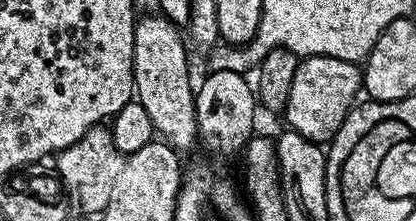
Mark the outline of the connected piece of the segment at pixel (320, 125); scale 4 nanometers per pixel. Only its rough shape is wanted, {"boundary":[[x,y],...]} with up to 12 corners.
{"boundary":[[335,57],[301,58],[284,110],[304,139],[333,141],[364,73]]}

